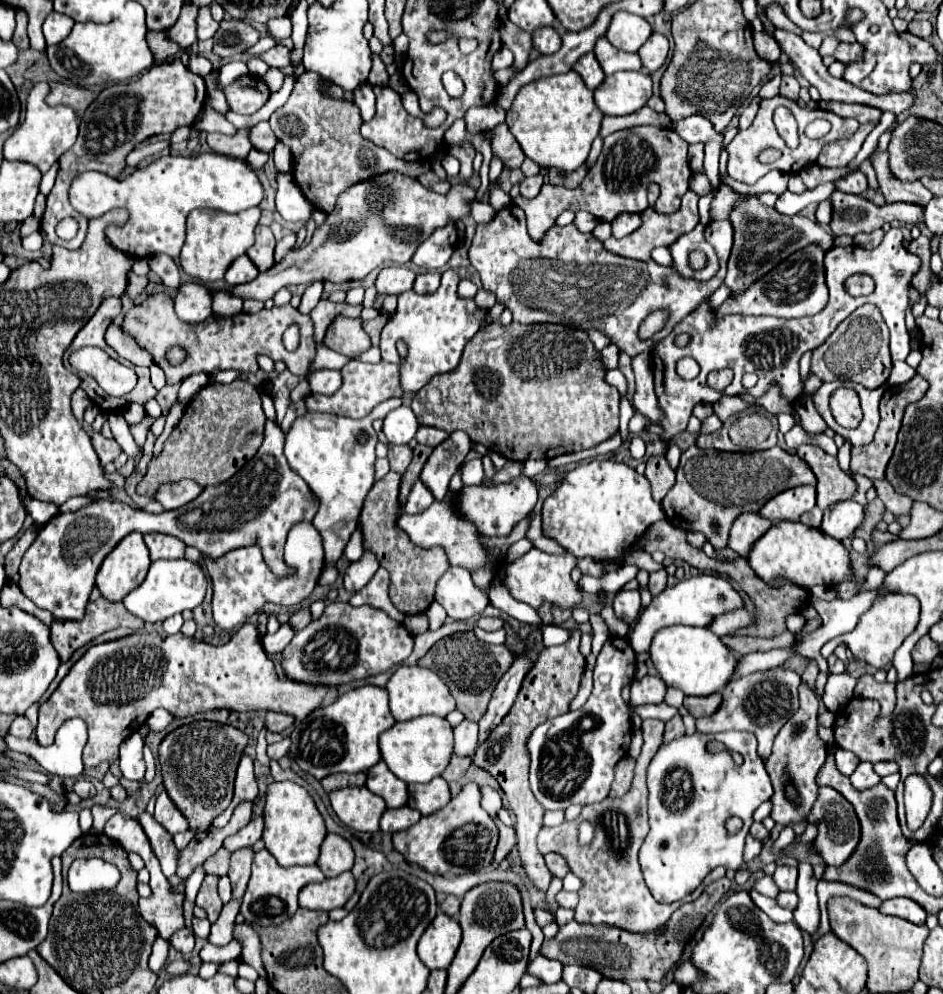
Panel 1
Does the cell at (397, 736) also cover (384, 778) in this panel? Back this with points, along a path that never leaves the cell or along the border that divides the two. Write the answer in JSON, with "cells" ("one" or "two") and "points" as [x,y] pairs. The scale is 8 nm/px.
{"cells":"two","points":[[382,761],[387,764],[389,770],[397,778],[400,778],[408,785]]}

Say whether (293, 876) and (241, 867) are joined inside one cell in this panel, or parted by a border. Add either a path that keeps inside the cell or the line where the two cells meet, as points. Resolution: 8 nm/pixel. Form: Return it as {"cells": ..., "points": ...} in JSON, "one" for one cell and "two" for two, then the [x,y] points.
{"cells":"two","points":[[242,899],[242,897],[245,895],[245,892],[247,891],[247,886],[252,874],[255,847]]}

